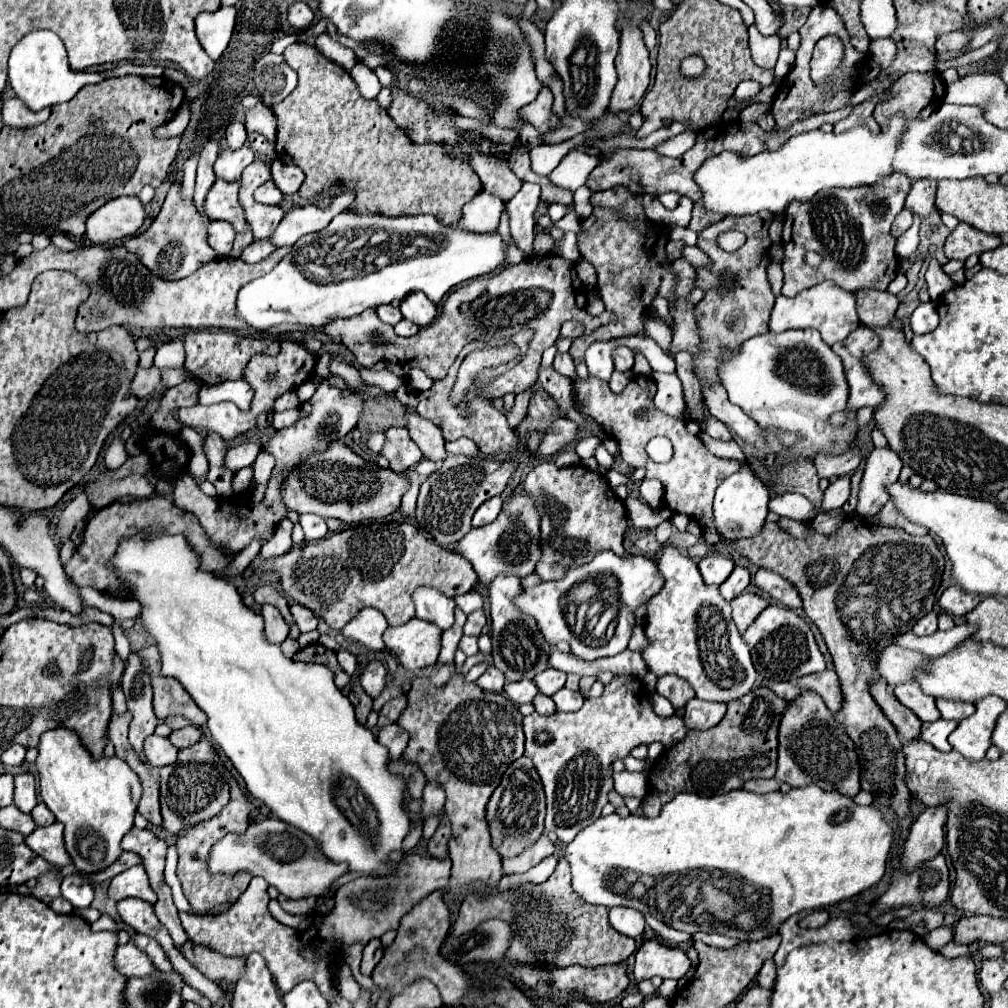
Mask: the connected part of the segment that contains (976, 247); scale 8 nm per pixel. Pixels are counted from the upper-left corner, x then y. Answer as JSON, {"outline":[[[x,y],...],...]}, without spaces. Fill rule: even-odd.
{"outline":[[[959,222],[959,226],[949,234],[945,242],[945,256],[949,260],[967,260],[971,254],[999,248],[999,244],[999,236],[985,234],[977,228],[969,228],[969,224],[965,222]]]}

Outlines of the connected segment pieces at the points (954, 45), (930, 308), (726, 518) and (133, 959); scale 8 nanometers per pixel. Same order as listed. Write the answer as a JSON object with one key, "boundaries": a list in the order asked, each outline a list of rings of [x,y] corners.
{"boundaries":[[[[963,30],[947,32],[937,36],[937,50],[959,50],[969,42],[969,36]]],[[[925,302],[925,304],[917,306],[917,310],[911,316],[909,326],[915,334],[927,334],[927,332],[933,332],[933,328],[939,326],[939,320],[941,318],[939,318],[935,302]]],[[[741,470],[731,474],[725,482],[721,482],[721,486],[715,492],[715,502],[713,502],[713,516],[715,516],[715,526],[717,530],[727,538],[727,540],[741,540],[741,538],[749,538],[755,536],[765,518],[767,518],[767,504],[769,504],[771,496],[769,496],[769,488],[749,470]]],[[[133,942],[117,948],[115,966],[127,978],[143,978],[157,972],[153,960],[143,950],[139,950]]]]}

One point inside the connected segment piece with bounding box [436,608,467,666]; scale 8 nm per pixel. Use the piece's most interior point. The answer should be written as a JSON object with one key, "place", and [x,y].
{"place":[450,638]}

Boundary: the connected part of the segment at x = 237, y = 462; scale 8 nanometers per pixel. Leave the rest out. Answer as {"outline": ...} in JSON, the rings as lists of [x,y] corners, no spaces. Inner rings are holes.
{"outline":[[[259,438],[229,448],[229,450],[227,450],[227,456],[225,456],[225,466],[227,466],[231,472],[241,470],[243,466],[251,466],[251,464],[255,462],[255,458],[257,458],[259,448],[261,448]]]}

